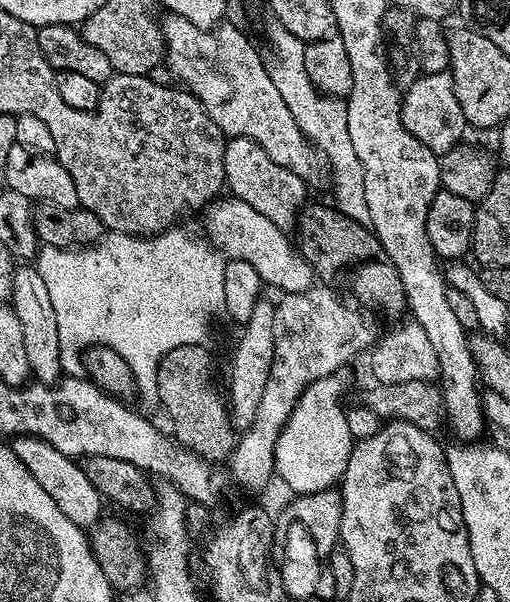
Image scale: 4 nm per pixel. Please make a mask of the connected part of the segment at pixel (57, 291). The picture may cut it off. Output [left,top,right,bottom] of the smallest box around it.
[37,226,225,406]

